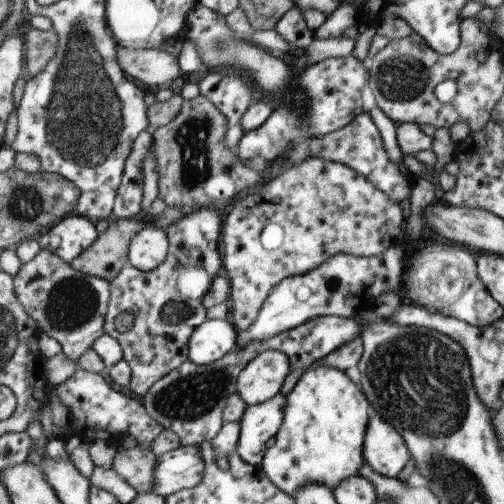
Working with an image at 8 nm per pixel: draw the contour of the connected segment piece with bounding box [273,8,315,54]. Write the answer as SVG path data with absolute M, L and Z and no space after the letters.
M291 8L289 12L285 12L273 30L283 38L283 42L287 42L287 48L291 48L293 54L305 50L315 38L309 26L305 24L305 18L301 16L299 8Z

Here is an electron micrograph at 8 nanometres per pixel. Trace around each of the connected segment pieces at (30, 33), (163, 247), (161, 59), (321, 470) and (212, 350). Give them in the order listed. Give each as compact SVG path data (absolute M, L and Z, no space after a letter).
M25 30L25 68L27 78L39 74L47 62L55 56L57 50L57 34L55 32L41 32L41 30Z
M147 224L131 238L131 244L127 248L129 266L141 272L151 272L165 260L167 248L169 248L169 242L167 242L165 230L159 230L153 224Z
M115 46L115 56L125 76L141 82L145 90L149 86L153 90L165 88L181 74L179 58L163 52L161 48L159 50L127 50L127 48Z
M319 364L309 366L287 396L283 422L273 446L263 454L261 470L289 496L305 484L325 484L335 490L341 480L355 476L361 468L369 406L369 400L343 370Z
M205 320L189 338L189 362L209 366L235 350L237 330L229 320Z

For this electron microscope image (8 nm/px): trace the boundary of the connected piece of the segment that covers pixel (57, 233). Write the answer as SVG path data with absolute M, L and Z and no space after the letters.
M69 216L61 220L51 232L45 232L45 236L35 238L41 246L41 250L49 250L57 254L65 262L73 262L81 252L85 252L95 240L97 240L95 224L85 216Z

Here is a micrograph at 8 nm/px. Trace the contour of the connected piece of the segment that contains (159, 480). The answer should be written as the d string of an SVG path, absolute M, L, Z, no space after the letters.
M179 446L157 458L153 468L151 490L157 496L167 498L179 490L197 486L203 478L203 458L197 446Z

